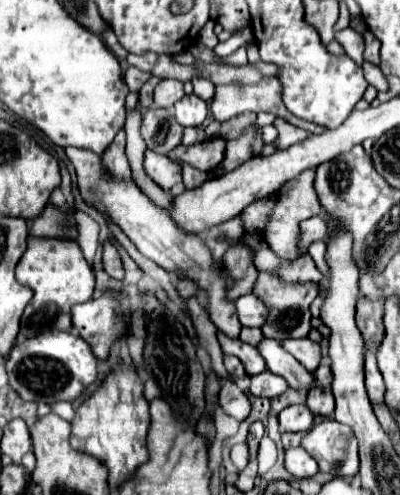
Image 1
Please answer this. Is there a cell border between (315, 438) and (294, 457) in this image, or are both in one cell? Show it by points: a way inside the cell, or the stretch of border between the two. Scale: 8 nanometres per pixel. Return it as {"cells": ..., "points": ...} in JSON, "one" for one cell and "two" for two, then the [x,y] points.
{"cells":"two","points":[[300,447],[303,447],[303,450],[308,451],[309,456],[315,459],[315,462],[317,462],[320,470],[320,474]]}

